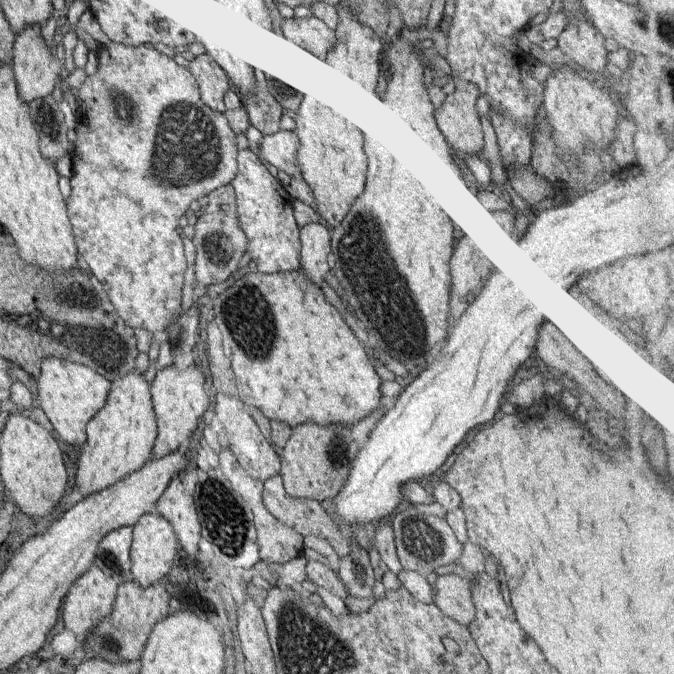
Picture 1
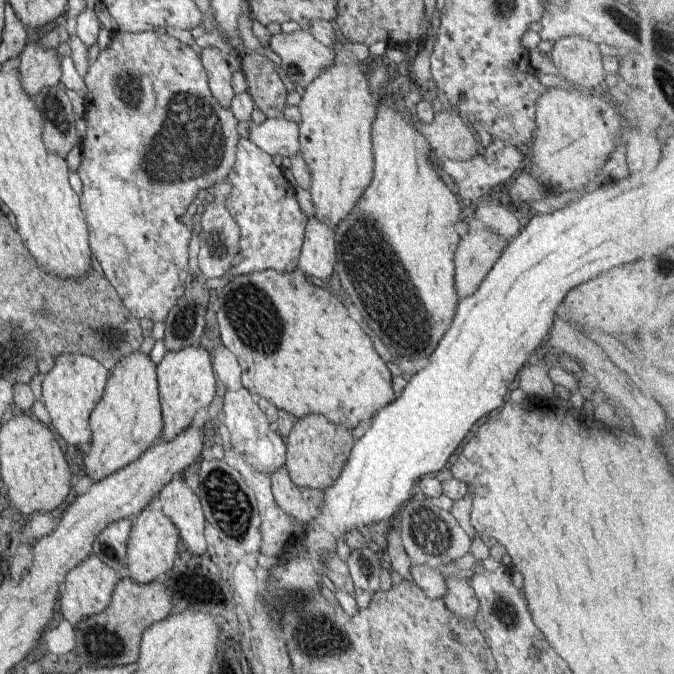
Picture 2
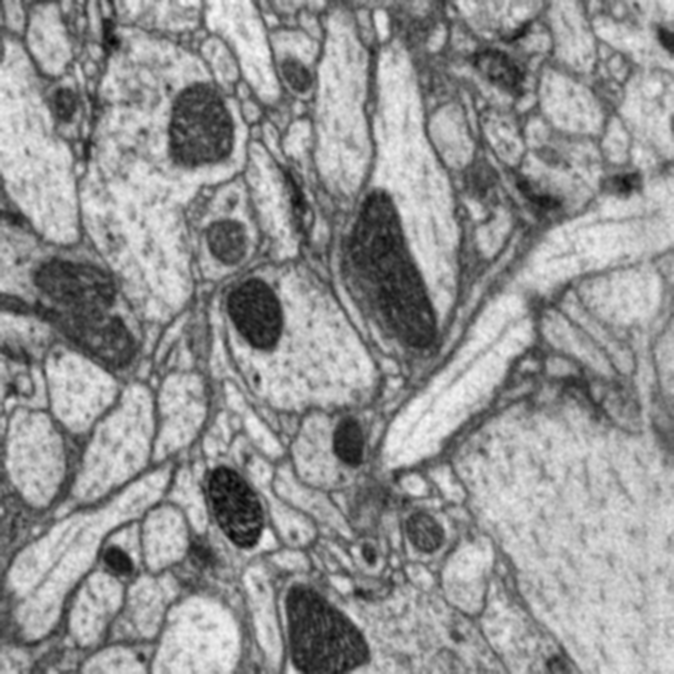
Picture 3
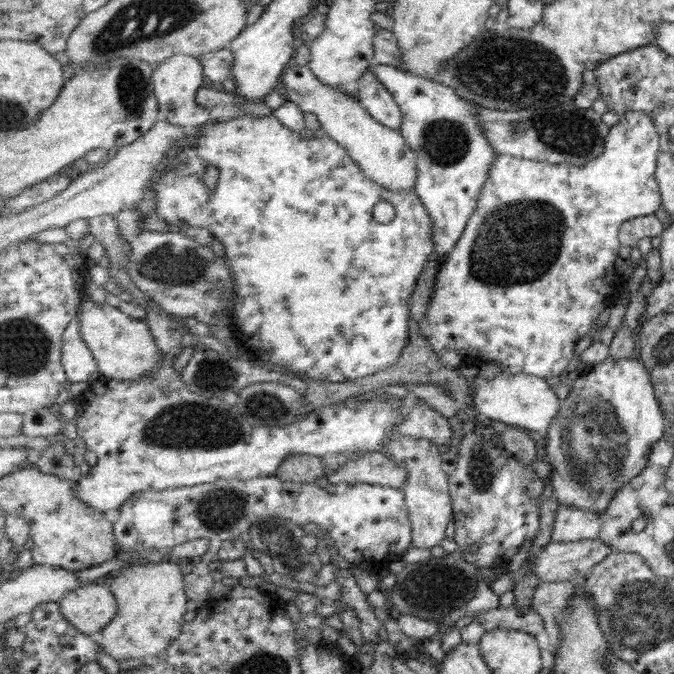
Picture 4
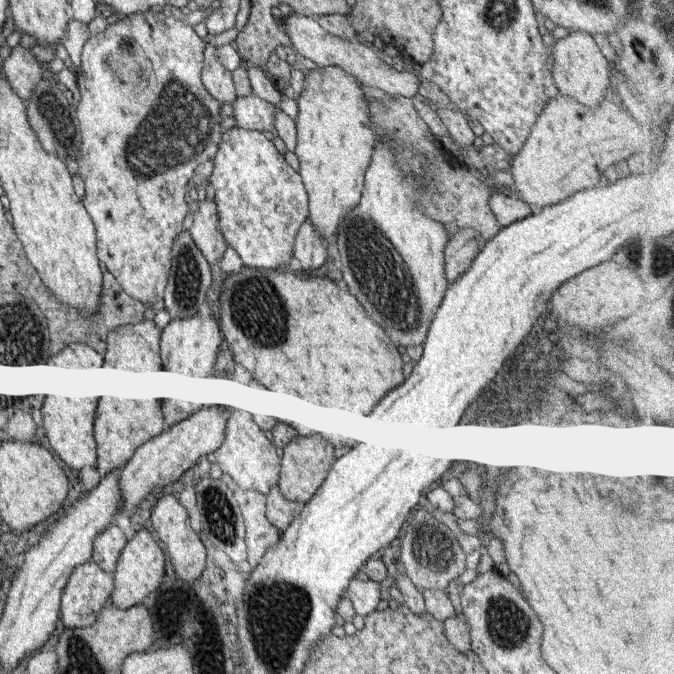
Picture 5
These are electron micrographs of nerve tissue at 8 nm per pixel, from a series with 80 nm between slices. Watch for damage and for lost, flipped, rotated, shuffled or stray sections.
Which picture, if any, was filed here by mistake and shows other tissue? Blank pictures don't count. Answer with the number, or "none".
4

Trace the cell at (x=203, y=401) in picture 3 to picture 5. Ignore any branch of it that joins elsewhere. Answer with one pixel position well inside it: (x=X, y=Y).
(x=189, y=350)

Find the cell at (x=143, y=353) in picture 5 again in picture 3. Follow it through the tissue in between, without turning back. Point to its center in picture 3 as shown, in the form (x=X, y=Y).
(x=120, y=449)

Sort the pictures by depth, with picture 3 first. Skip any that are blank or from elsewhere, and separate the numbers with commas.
3, 1, 2, 5

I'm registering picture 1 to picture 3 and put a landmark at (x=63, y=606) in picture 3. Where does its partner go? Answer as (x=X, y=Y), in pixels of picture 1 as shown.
(x=61, y=608)

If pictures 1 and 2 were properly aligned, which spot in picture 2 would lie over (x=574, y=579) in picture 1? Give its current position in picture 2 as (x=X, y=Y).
(x=584, y=566)

